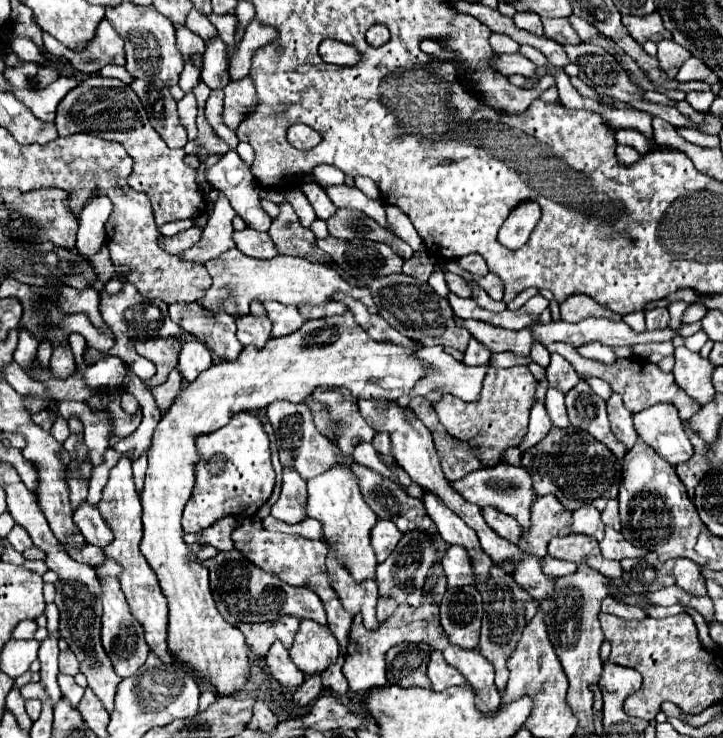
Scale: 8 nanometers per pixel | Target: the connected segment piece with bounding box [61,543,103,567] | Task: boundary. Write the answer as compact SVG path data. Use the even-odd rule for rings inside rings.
M61 545L75 561L81 561L81 563L87 563L87 565L99 565L99 561L103 561L103 551L99 549L99 547L95 547L95 545L85 545L85 547L81 547L81 549L77 549L77 547L71 547L71 545Z

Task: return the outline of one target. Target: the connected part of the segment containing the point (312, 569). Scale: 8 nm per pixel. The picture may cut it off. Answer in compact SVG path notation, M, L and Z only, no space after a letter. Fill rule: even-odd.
M247 517L233 531L233 543L235 543L235 549L239 549L251 563L267 569L269 573L275 573L277 577L281 577L283 581L287 581L291 585L301 585L301 587L309 587L311 591L315 591L327 611L329 629L337 637L341 649L347 649L347 645L349 645L347 639L349 639L353 615L343 609L335 589L331 587L331 583L327 579L327 569L325 569L327 545L323 541L309 541L305 537L287 535L287 533L271 533L271 531L263 529L259 517Z

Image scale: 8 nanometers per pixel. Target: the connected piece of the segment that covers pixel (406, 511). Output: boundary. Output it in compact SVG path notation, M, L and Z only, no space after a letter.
M359 463L355 465L355 473L359 473L363 497L367 497L367 503L377 513L377 517L389 517L403 533L411 529L427 529L437 537L435 523L425 521L427 513L419 499L407 497L407 493L401 487Z

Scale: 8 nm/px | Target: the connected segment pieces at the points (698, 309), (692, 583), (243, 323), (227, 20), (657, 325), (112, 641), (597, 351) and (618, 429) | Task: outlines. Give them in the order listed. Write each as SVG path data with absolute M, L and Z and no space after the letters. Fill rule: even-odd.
M691 303L691 305L689 305L689 309L687 309L687 311L685 311L685 315L683 315L683 323L697 323L705 317L705 313L707 313L707 309L705 309L701 303Z
M675 559L675 567L673 567L673 577L675 577L675 585L681 587L683 591L687 591L689 595L705 595L705 579L699 573L699 565L695 565L689 559Z
M239 317L237 319L237 339L243 345L263 347L271 339L271 321L267 317Z
M211 13L207 19L217 27L217 33L225 41L225 45L233 45L233 35L235 35L235 29L237 29L235 15L215 15L215 13Z
M655 307L651 311L645 311L645 321L647 321L647 329L665 329L669 325L669 313L667 307Z
M107 579L107 581L101 581L101 587L103 587L103 595L101 595L101 601L103 601L101 641L103 641L103 647L109 655L109 659L113 661L115 673L119 677L131 677L147 661L147 655L149 655L149 645L145 641L145 631L139 625L139 621L135 621L135 617L131 615L129 605L125 601L125 595L119 589L119 583Z
M591 343L591 345L581 345L579 347L579 353L587 359L595 359L595 361L601 361L605 365L613 365L617 361L617 355L611 347L607 345L601 345L601 343Z
M613 393L611 399L607 401L607 413L609 413L609 423L611 423L613 435L627 449L631 449L637 443L639 435L637 435L637 431L633 427L633 413L623 407L623 401L621 401L621 397L617 393Z

